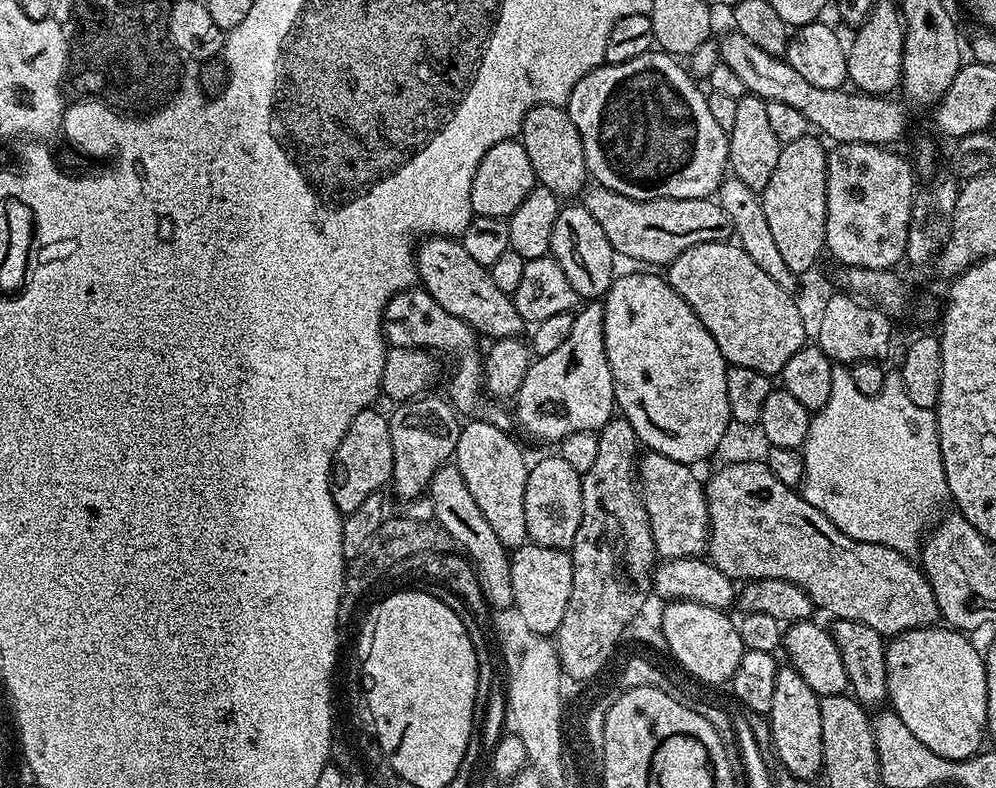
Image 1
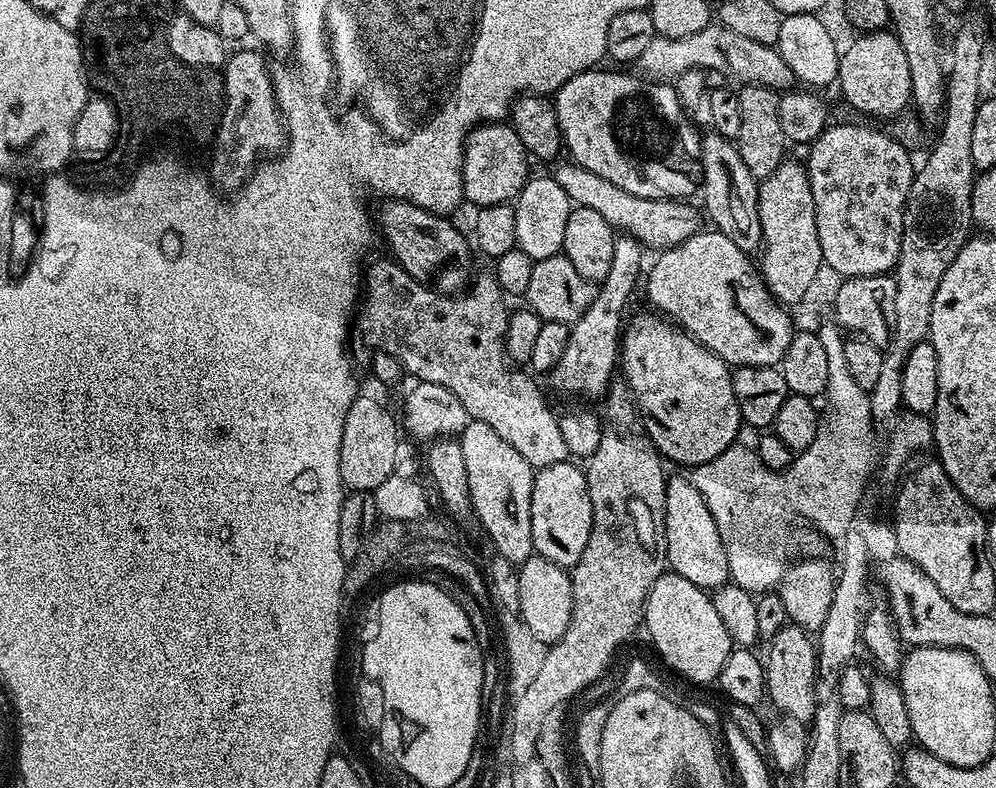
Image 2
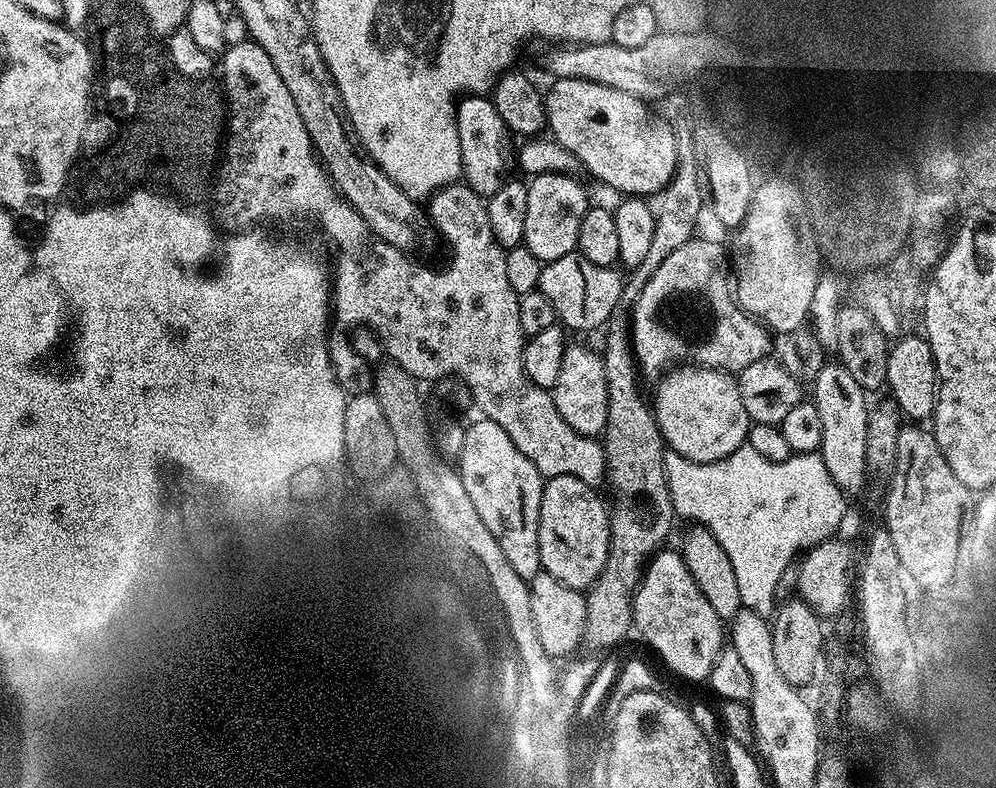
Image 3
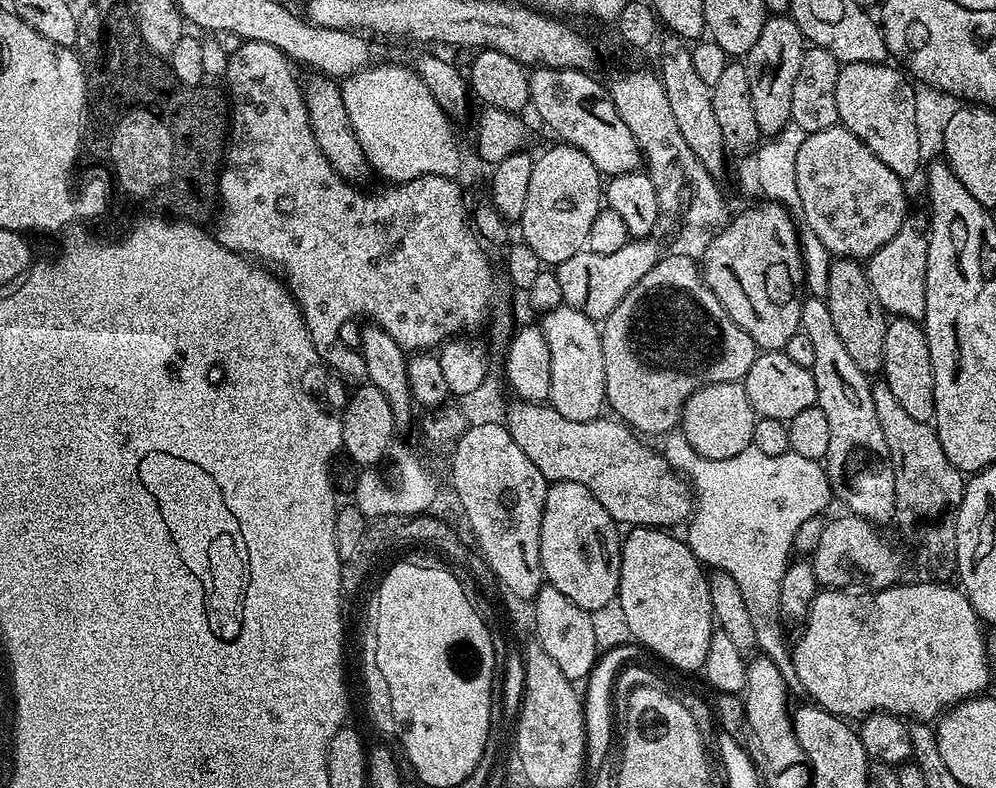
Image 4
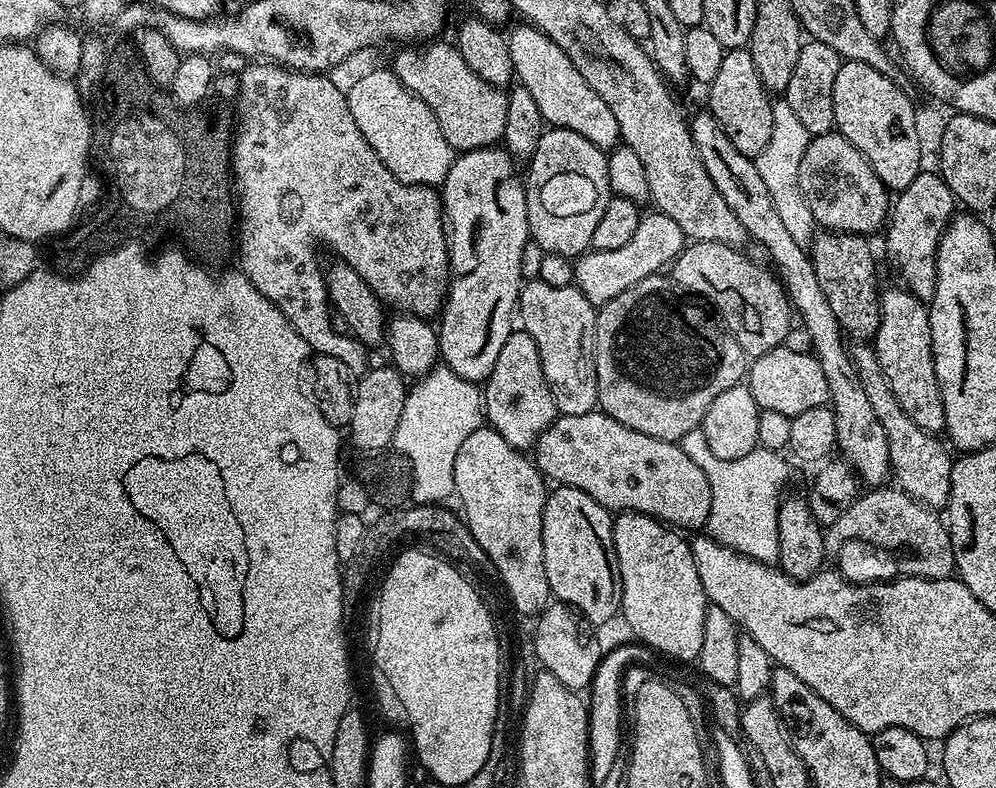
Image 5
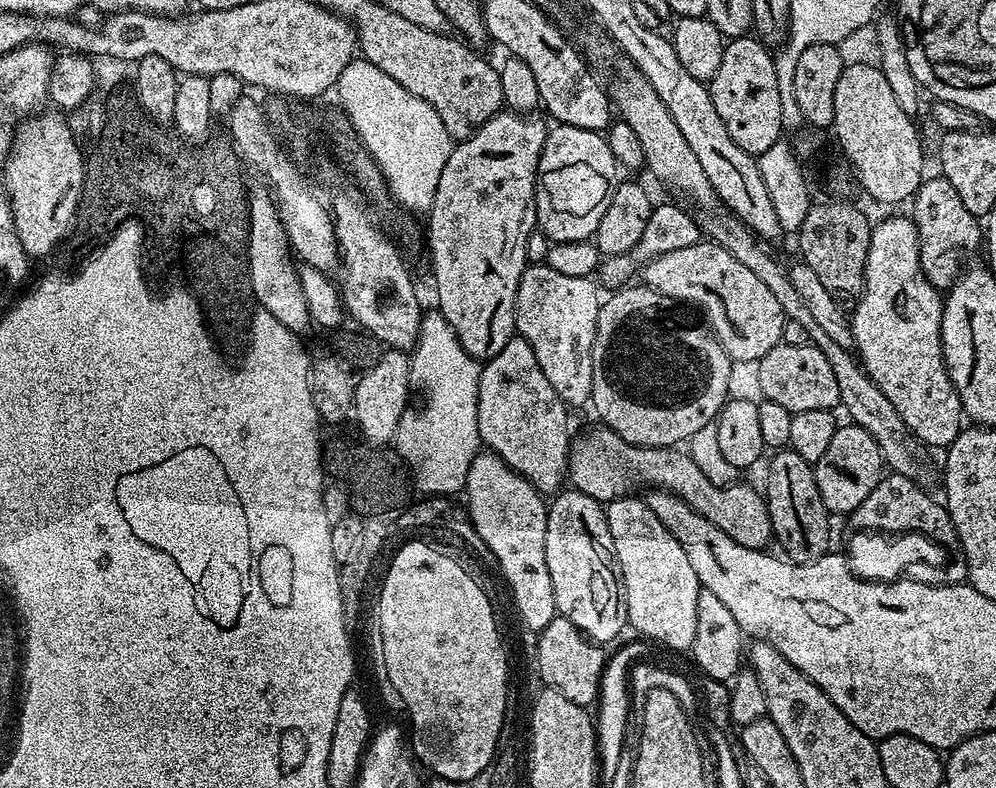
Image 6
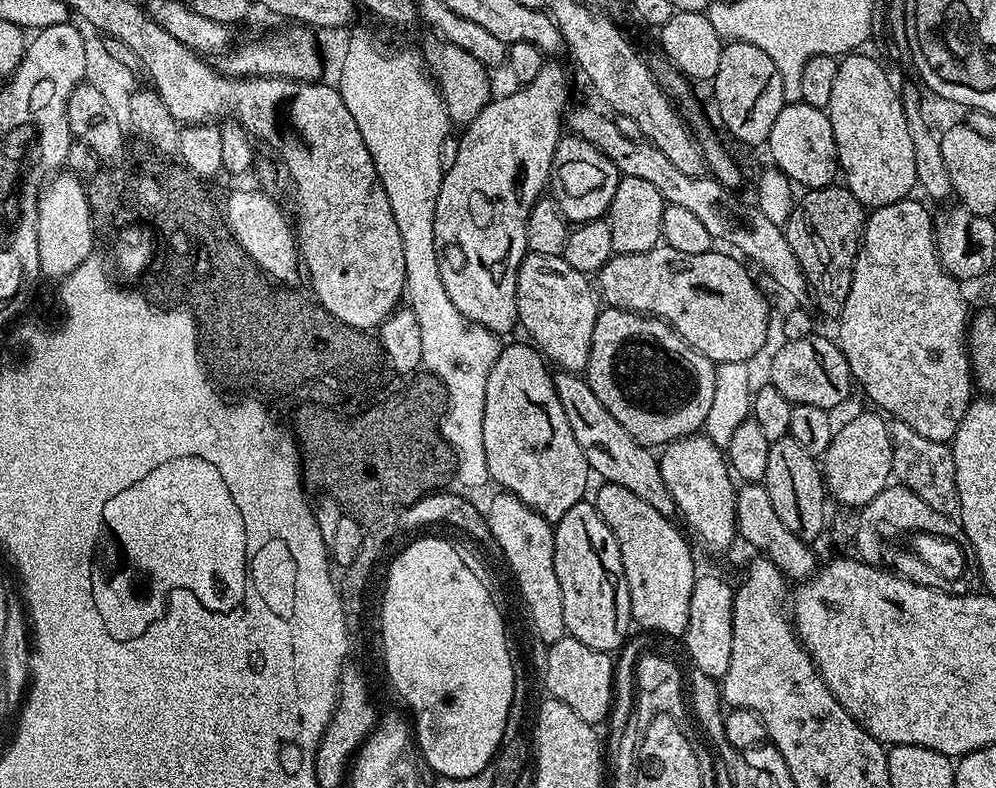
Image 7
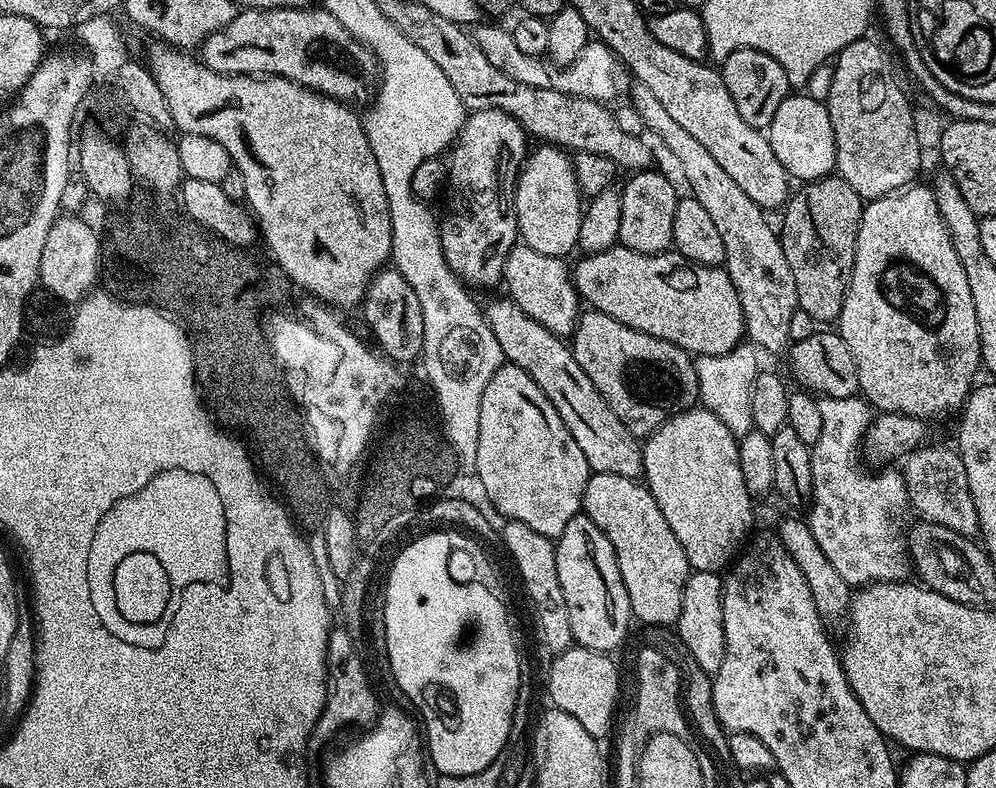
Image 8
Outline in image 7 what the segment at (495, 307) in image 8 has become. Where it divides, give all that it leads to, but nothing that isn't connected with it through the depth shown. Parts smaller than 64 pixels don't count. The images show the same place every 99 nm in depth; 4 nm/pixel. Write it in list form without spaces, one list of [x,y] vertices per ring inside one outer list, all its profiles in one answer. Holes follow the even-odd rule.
[[[557,371],[554,381],[562,410],[565,411],[566,420],[570,425],[570,431],[574,433],[578,446],[582,446],[582,454],[586,458],[589,469],[595,475],[597,472],[601,476],[599,478],[601,481],[622,486],[630,490],[630,494],[638,494],[638,498],[654,506],[658,514],[669,518],[675,517],[677,515],[676,504],[672,500],[666,482],[663,481],[657,453],[639,444],[634,438],[630,438],[630,434],[626,434],[626,429],[619,426],[614,416],[602,406],[581,375]]]

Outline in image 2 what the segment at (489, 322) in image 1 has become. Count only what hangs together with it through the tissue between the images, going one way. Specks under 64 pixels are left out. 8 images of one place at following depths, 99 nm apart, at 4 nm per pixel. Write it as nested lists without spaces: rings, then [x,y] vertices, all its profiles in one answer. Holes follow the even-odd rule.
[[[388,198],[383,201],[378,216],[378,228],[384,231],[391,259],[406,270],[418,282],[437,292],[459,294],[467,289],[472,272],[473,249],[470,240],[463,236],[449,217],[444,214],[428,212],[422,206],[411,204],[408,200]]]

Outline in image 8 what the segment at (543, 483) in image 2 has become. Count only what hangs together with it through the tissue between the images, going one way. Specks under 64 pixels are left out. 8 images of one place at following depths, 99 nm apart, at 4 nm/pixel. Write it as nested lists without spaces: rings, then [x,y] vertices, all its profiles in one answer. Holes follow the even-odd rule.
[[[581,514],[570,518],[555,545],[558,582],[566,598],[566,610],[570,610],[573,641],[581,648],[615,653],[615,648],[627,638],[634,617],[610,538],[606,538],[588,516]]]

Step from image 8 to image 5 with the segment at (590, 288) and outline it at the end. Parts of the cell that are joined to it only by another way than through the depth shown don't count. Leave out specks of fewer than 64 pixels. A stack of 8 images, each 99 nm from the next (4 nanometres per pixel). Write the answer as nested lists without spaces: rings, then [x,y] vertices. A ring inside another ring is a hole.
[[[718,242],[689,243],[670,265],[671,279],[681,289],[703,298],[731,332],[745,357],[755,358],[781,347],[789,328],[794,324],[794,312],[788,293],[771,271],[747,260],[743,251]]]

